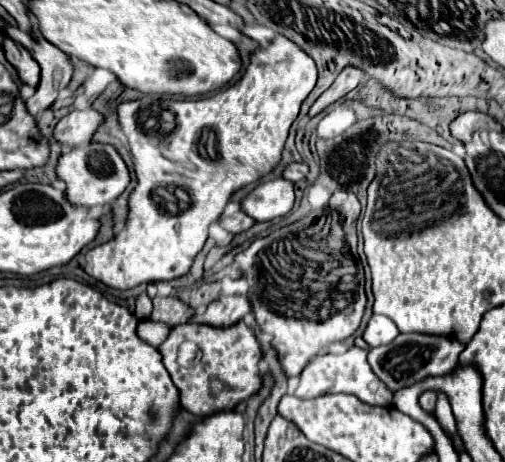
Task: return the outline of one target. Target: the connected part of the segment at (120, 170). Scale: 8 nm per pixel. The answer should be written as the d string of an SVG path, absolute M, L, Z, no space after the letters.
M92 142L82 148L74 148L58 158L56 174L66 182L66 198L76 206L92 208L96 204L110 204L116 200L130 182L128 168L118 150L110 144Z

